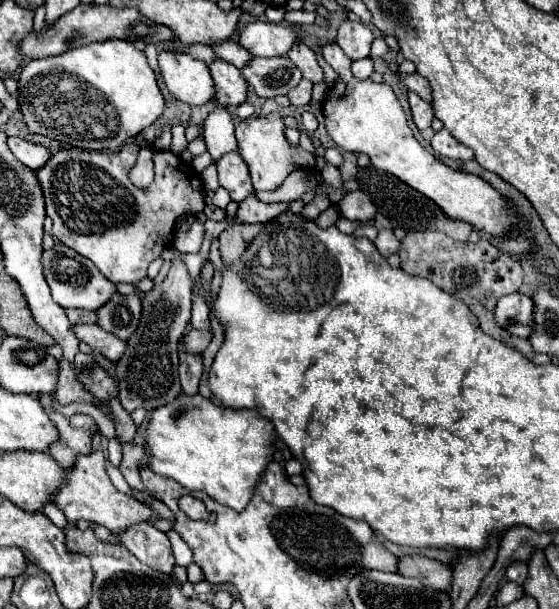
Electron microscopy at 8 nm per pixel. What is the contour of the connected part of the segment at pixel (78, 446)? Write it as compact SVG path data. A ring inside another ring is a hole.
M40 395L40 401L44 409L48 409L48 415L56 423L60 431L60 441L50 447L52 457L70 471L76 463L78 455L90 455L92 453L92 437L98 433L98 425L92 417L88 415L74 415L74 417L64 417L56 411L52 411L50 395Z

